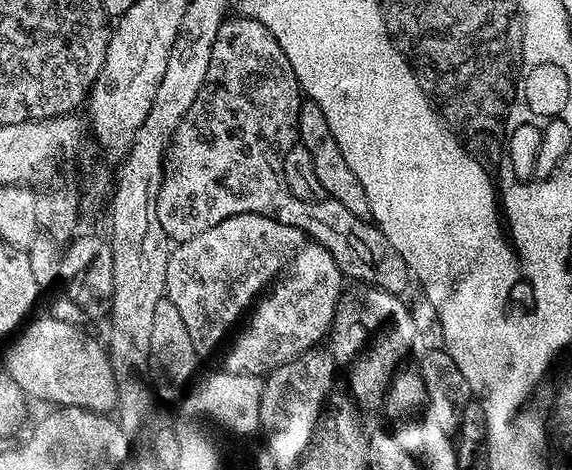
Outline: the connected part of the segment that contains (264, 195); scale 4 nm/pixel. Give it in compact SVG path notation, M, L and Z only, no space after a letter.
M225 17L218 28L204 86L164 151L164 179L156 193L156 211L162 232L166 232L173 243L179 244L206 232L206 228L214 228L214 224L222 224L222 220L230 220L230 216L261 214L298 228L326 247L345 279L353 278L353 283L403 295L408 282L410 286L408 265L398 252L394 252L390 240L382 236L378 227L371 221L354 216L350 208L338 204L338 200L333 198L325 196L316 202L307 202L298 200L298 196L290 192L284 175L284 161L286 152L298 145L302 91L294 76L294 68L290 68L290 60L286 60L286 52L278 48L278 40L274 40L267 28L253 18L232 17Z

